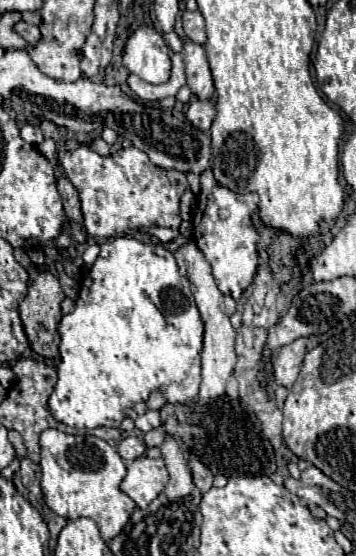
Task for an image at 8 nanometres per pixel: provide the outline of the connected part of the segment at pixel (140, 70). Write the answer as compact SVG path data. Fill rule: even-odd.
M142 25L126 41L122 65L146 83L166 83L170 77L170 47L154 27Z

